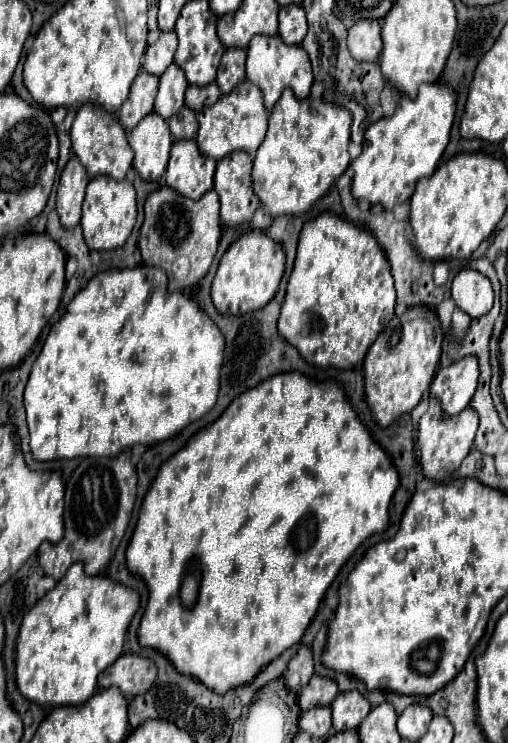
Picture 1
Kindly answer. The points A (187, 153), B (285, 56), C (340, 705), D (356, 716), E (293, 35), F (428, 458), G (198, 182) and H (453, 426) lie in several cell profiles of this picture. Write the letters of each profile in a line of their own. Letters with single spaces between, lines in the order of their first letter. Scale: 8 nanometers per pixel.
A G
B
C D
E
F H

